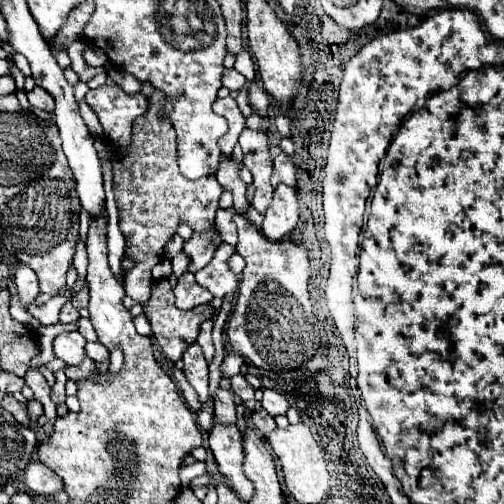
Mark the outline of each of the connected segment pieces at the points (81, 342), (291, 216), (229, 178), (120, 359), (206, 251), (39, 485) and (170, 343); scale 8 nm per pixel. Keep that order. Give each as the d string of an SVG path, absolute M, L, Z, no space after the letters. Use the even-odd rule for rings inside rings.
M61 332L53 342L53 350L65 364L79 364L87 356L85 344L87 340L79 332Z
M279 184L273 194L273 202L265 212L265 222L261 226L263 234L269 240L281 240L287 230L293 230L293 224L299 220L297 192L285 184Z
M223 158L221 164L219 164L219 170L217 170L217 180L223 188L231 190L233 192L233 200L235 200L235 210L245 214L245 210L249 208L249 200L245 198L245 192L247 192L247 184L239 178L239 172L237 172L237 164L231 160L231 158Z
M114 347L110 353L110 374L113 376L121 369L124 362L124 357L119 347Z
M213 226L213 230L211 230L209 234L205 234L205 236L193 234L191 240L185 242L183 252L185 252L185 254L189 256L189 260L191 260L191 264L189 264L189 272L197 272L197 270L201 270L201 268L213 258L213 252L215 252L215 246L213 246L213 242L211 242L213 232L215 232L215 226Z
M31 462L27 466L25 484L27 484L29 490L33 490L35 494L39 494L43 498L51 498L55 492L65 490L61 478L53 470L43 466L41 462Z
M159 280L153 284L153 292L151 292L151 300L143 306L143 314L149 318L151 322L151 330L153 330L153 336L157 338L163 354L177 362L183 354L183 350L195 342L197 334L199 334L199 326L205 318L209 318L213 314L213 310L209 306L197 306L193 310L179 310L175 306L175 298L173 298L173 290L171 290L171 284L167 280Z

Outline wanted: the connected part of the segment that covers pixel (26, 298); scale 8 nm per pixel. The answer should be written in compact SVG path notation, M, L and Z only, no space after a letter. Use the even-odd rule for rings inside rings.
M19 264L15 268L15 286L17 286L17 294L23 308L27 308L29 304L35 304L35 298L39 294L39 280L29 266Z

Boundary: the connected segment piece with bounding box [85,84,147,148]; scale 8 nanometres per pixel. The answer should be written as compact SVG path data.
M99 86L85 94L85 102L99 116L105 136L125 148L131 142L131 124L137 116L147 110L147 98L137 94L127 94L121 86Z

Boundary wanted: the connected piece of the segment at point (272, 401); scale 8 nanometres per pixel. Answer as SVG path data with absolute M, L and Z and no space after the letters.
M265 388L263 390L263 400L261 400L263 408L271 414L271 416L279 416L279 414L287 414L289 410L289 402L275 390L271 388Z

